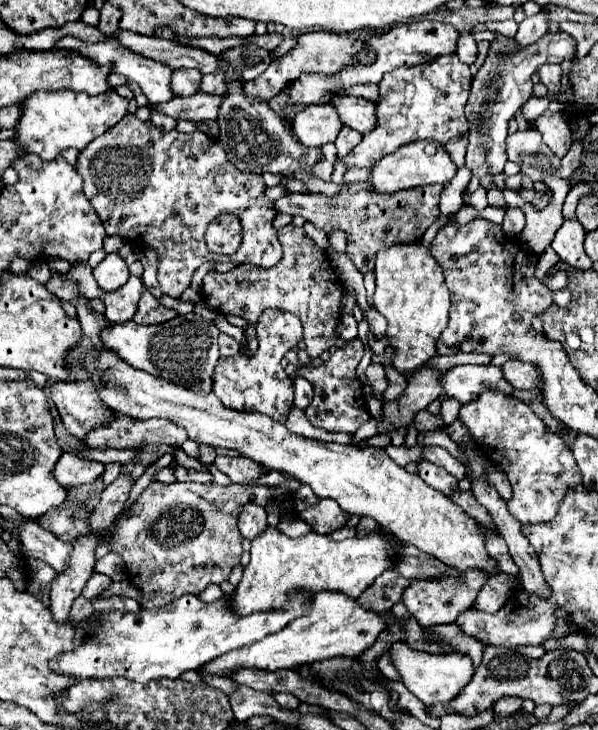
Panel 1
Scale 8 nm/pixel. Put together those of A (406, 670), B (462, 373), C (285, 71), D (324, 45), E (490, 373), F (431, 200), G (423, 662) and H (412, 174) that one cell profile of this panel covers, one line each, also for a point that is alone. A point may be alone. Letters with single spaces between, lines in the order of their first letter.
A G
B E
C D
F
H

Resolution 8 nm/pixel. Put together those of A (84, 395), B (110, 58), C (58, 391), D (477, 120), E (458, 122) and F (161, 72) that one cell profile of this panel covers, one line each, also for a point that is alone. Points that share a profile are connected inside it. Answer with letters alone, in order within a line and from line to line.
A C
B F
D
E

